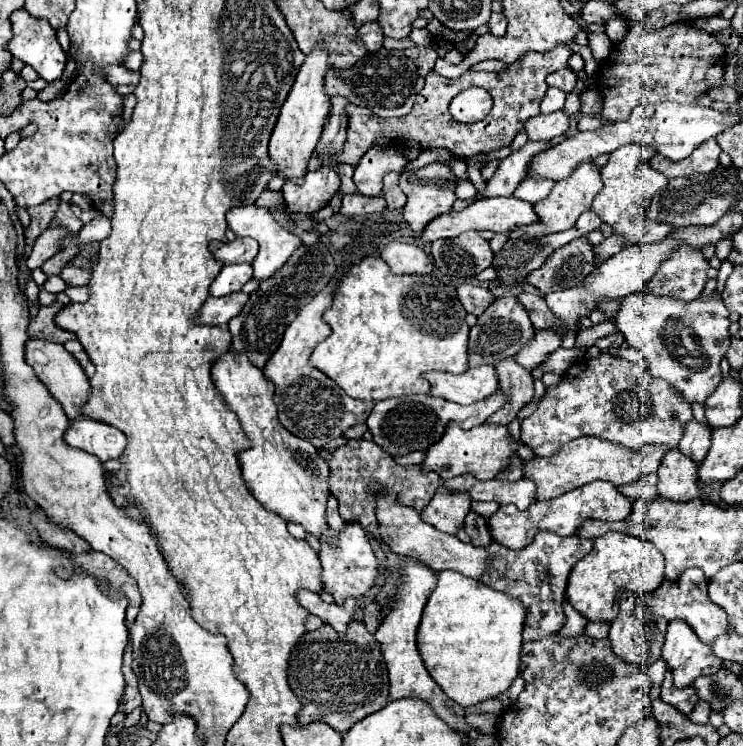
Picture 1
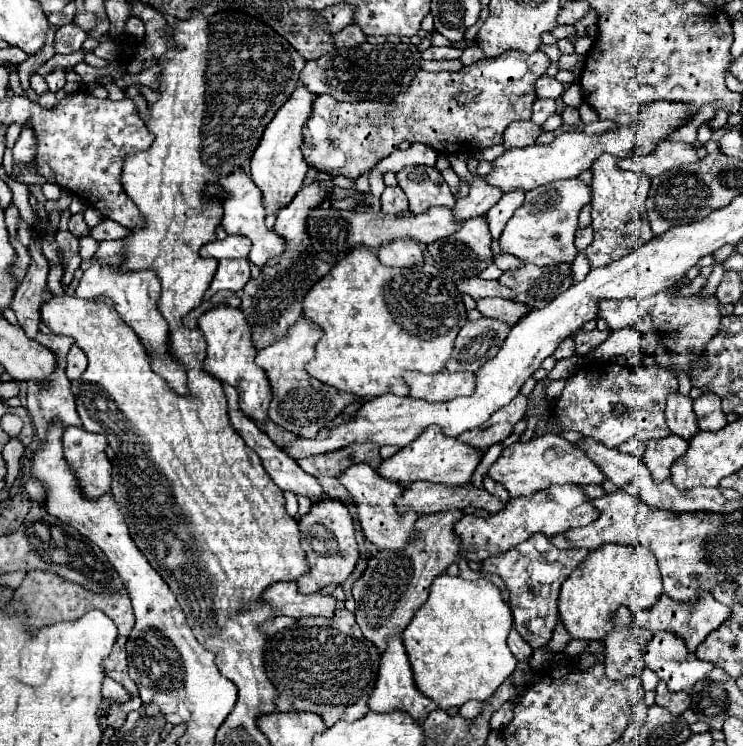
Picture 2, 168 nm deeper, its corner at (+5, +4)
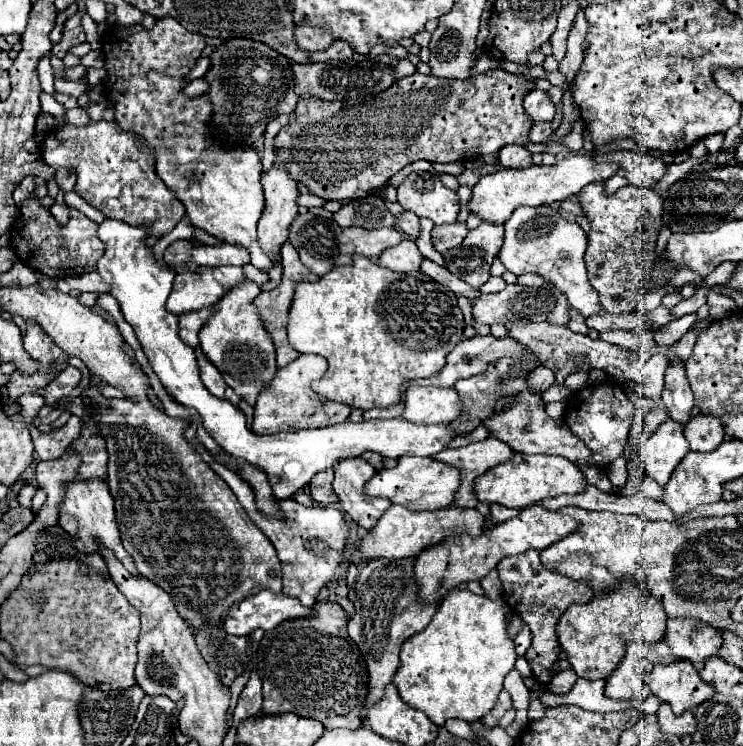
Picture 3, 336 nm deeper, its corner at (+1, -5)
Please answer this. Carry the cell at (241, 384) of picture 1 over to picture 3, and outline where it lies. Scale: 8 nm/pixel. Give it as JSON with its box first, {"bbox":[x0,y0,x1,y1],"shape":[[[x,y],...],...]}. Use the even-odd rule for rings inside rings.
{"bbox":[200,280,278,406],"shape":[[[242,280],[242,284],[238,284],[230,296],[222,296],[222,300],[218,300],[218,304],[212,308],[214,312],[210,320],[206,320],[200,332],[200,346],[208,360],[220,370],[224,382],[250,406],[256,404],[256,396],[268,386],[278,370],[272,338],[264,328],[258,310],[254,308],[254,298],[258,294],[260,288],[252,280]]]}

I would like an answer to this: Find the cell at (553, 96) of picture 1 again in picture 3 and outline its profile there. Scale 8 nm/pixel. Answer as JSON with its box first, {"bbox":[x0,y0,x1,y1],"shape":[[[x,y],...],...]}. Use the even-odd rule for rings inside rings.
{"bbox":[530,122,552,142],"shape":[[[536,122],[530,130],[530,142],[546,142],[552,136],[550,122]]]}

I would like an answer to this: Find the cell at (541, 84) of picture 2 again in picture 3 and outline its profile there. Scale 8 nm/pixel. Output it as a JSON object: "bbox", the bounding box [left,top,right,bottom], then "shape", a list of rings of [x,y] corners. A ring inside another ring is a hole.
{"bbox":[524,90,556,122],"shape":[[[530,90],[524,98],[524,110],[532,122],[552,122],[556,106],[550,102],[544,90]]]}

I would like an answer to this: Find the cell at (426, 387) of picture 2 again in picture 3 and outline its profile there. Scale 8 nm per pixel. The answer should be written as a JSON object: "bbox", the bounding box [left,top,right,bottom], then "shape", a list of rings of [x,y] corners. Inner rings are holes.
{"bbox":[404,386,460,424],"shape":[[[412,386],[406,392],[404,420],[414,424],[448,424],[460,414],[460,396],[454,388]]]}

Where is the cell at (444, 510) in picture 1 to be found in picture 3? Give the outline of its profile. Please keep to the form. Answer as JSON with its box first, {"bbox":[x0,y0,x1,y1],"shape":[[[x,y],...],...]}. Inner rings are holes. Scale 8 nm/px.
{"bbox":[348,558,436,726],"shape":[[[380,558],[364,564],[354,590],[356,612],[348,622],[348,634],[362,652],[368,670],[368,696],[362,708],[362,726],[366,726],[366,712],[384,696],[386,684],[392,682],[392,676],[400,666],[398,654],[404,640],[422,632],[430,624],[436,606],[426,606],[418,600],[418,586],[414,580],[414,558]]]}

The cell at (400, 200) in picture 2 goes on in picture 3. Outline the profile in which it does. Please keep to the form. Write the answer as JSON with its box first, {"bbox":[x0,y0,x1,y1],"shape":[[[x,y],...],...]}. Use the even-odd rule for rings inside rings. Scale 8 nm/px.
{"bbox":[396,212,420,240],"shape":[[[404,212],[402,216],[396,218],[396,226],[408,234],[408,238],[416,240],[420,236],[420,222],[418,222],[418,216],[414,212]]]}

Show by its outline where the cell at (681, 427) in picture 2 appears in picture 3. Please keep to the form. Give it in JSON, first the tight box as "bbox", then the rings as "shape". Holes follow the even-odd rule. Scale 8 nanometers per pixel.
{"bbox":[662,358,692,424],"shape":[[[674,358],[666,372],[664,372],[664,392],[662,392],[662,400],[670,410],[670,418],[678,420],[682,424],[686,424],[690,420],[690,410],[692,410],[692,390],[688,386],[686,380],[686,370],[684,370],[684,362],[680,358]]]}

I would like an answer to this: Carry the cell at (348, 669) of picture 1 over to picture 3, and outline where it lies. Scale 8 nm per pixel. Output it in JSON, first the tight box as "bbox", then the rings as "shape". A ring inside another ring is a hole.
{"bbox":[256,602,368,730],"shape":[[[316,602],[314,616],[284,620],[258,644],[256,672],[262,680],[262,712],[294,712],[316,718],[326,730],[360,728],[360,710],[368,692],[366,664],[346,632],[346,612],[334,602]]]}

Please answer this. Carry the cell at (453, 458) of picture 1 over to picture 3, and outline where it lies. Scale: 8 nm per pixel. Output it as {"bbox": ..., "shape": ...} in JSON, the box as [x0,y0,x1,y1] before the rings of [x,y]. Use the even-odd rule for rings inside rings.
{"bbox":[364,456,460,512],"shape":[[[402,456],[394,468],[376,472],[372,480],[366,482],[364,492],[368,496],[390,498],[392,504],[406,504],[406,508],[414,508],[414,512],[416,510],[420,512],[420,510],[434,510],[452,504],[458,486],[460,486],[460,472],[454,466],[436,462],[432,458]]]}

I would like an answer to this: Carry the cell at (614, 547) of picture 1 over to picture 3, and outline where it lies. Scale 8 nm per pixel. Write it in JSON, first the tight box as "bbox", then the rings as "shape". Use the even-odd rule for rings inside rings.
{"bbox":[556,580,666,680],"shape":[[[634,580],[622,584],[616,592],[608,596],[594,596],[588,604],[570,606],[556,628],[558,642],[570,668],[586,680],[606,680],[610,672],[620,664],[626,654],[628,642],[660,642],[666,632],[666,612],[652,594],[646,592],[644,584],[636,584]]]}

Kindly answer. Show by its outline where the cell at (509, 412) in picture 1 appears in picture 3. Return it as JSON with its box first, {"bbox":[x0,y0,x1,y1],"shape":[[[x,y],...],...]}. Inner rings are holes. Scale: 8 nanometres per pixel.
{"bbox":[434,436,514,508],"shape":[[[488,436],[486,440],[480,440],[480,442],[472,442],[464,448],[456,448],[456,450],[446,448],[438,452],[434,460],[454,464],[462,472],[462,484],[458,486],[458,496],[454,496],[452,506],[474,508],[478,504],[472,492],[474,478],[484,474],[488,468],[502,464],[504,460],[510,460],[512,454],[514,454],[512,448],[494,436]]]}

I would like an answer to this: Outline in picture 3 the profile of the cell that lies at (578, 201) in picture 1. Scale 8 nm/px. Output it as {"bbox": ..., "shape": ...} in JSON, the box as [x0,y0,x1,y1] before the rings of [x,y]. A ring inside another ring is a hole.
{"bbox":[498,206,604,316],"shape":[[[520,206],[504,224],[504,228],[506,236],[498,258],[508,272],[516,276],[528,272],[540,274],[546,280],[550,280],[558,290],[562,290],[568,296],[568,302],[582,316],[604,314],[598,302],[598,294],[594,292],[594,288],[586,278],[586,266],[584,266],[586,232],[576,222],[566,222],[552,206],[538,206],[538,208]]]}

